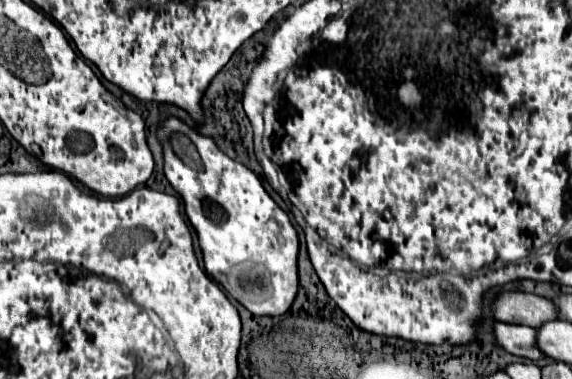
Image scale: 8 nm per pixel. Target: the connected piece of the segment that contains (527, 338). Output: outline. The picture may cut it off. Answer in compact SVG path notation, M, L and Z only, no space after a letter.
M495 321L493 337L495 337L497 345L501 345L501 349L505 349L507 353L513 353L517 357L525 357L531 361L543 357L543 353L535 345L535 329L533 327L509 325L509 323Z

